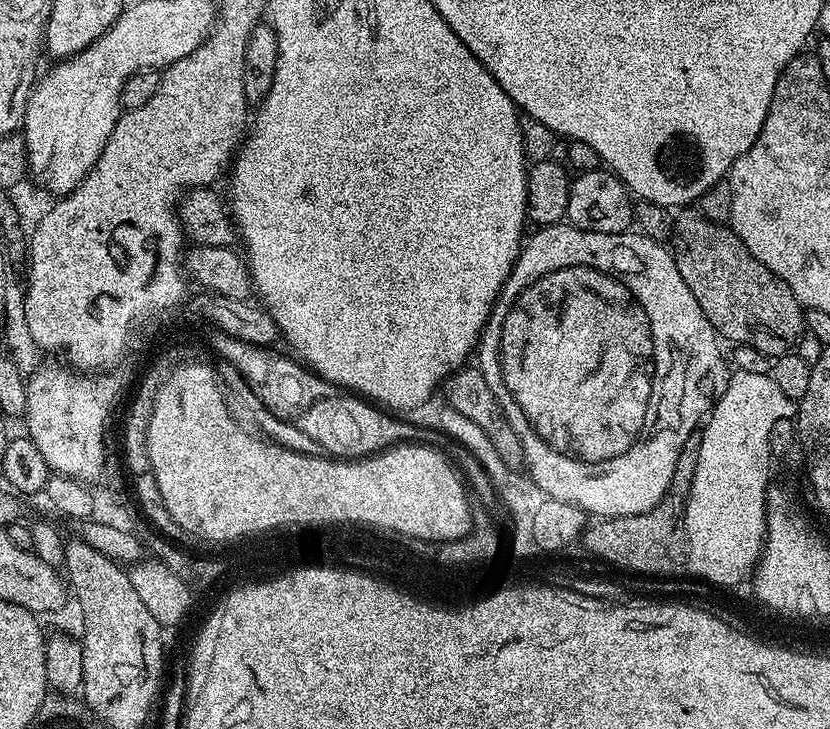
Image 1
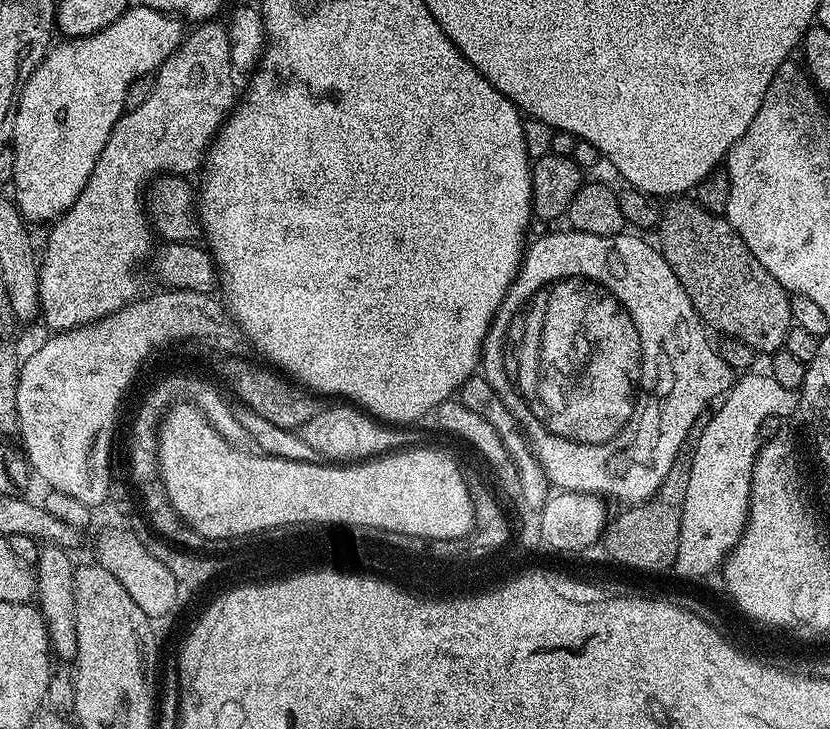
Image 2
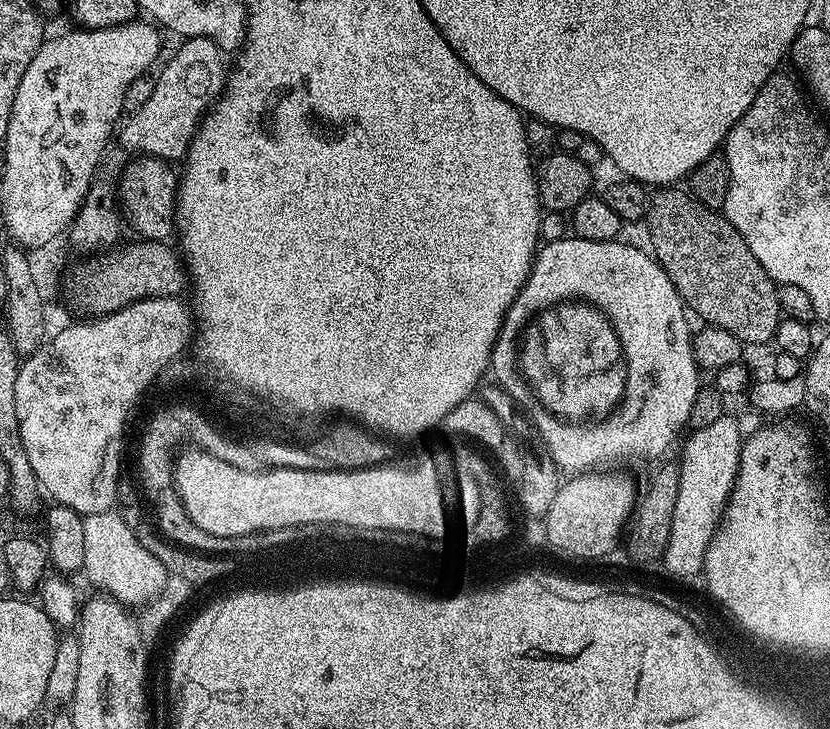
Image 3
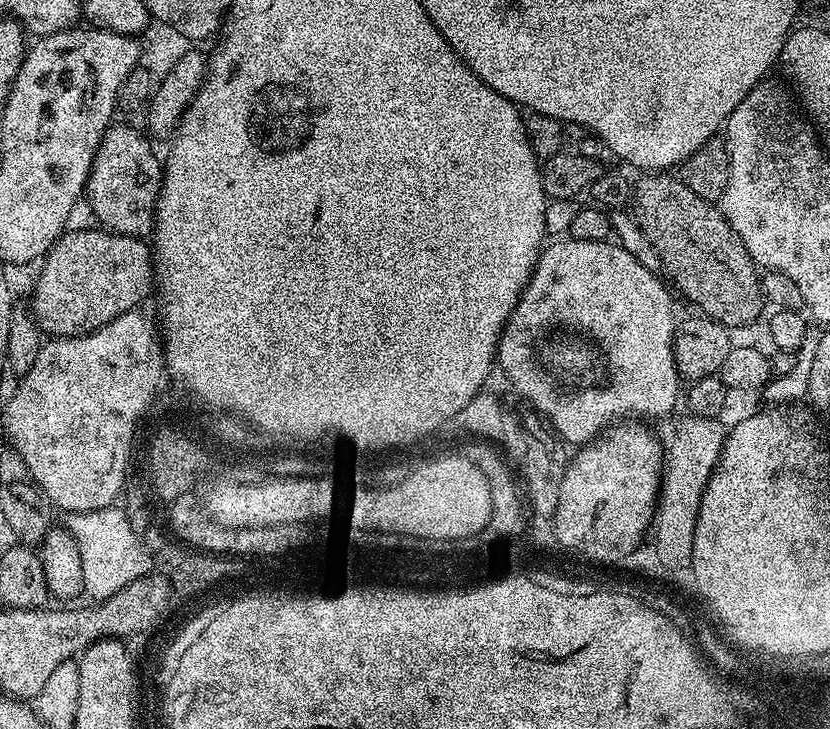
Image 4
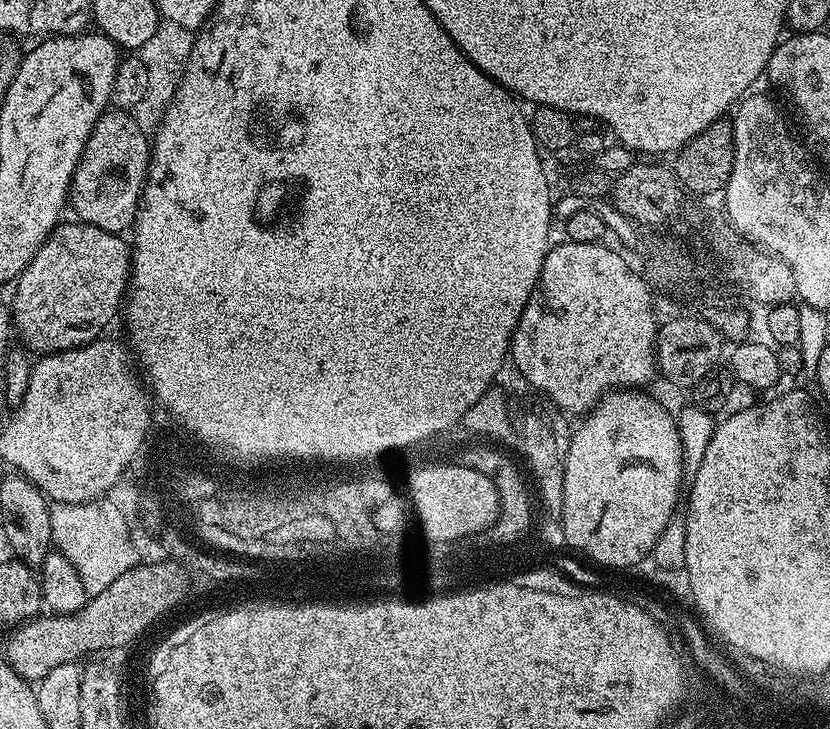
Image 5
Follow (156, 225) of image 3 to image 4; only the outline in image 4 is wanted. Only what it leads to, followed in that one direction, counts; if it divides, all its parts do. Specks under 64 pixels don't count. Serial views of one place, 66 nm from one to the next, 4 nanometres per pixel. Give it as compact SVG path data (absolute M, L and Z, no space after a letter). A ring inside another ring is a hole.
M113 123L94 154L88 175L86 204L96 215L95 223L119 236L151 237L154 231L156 199L164 181L161 157L156 157L149 137L128 124Z

